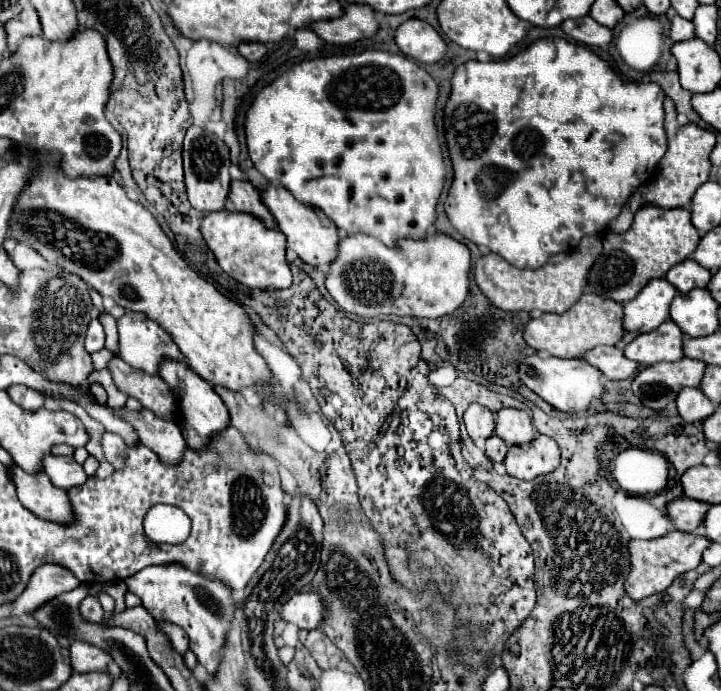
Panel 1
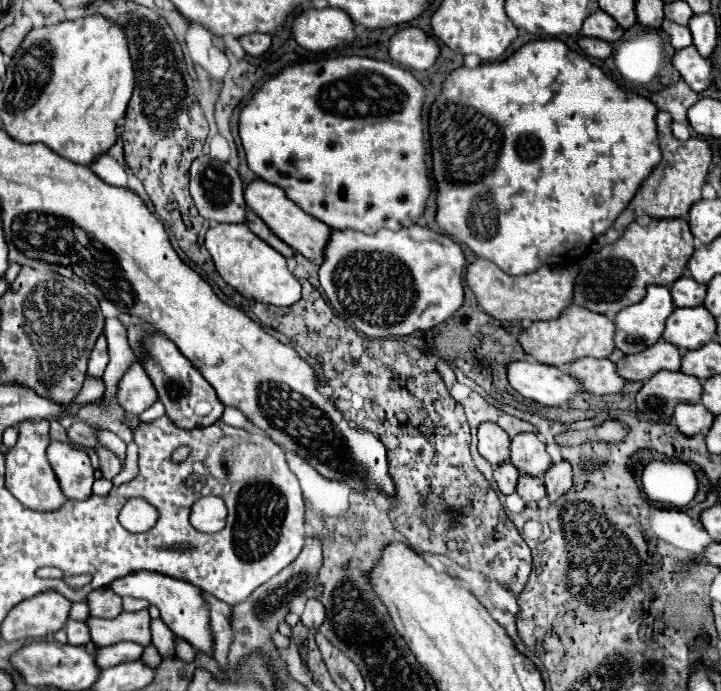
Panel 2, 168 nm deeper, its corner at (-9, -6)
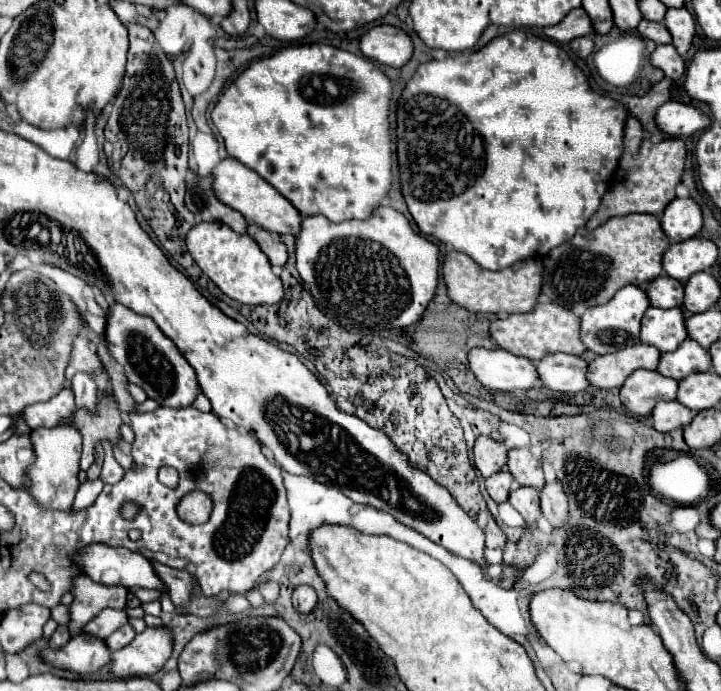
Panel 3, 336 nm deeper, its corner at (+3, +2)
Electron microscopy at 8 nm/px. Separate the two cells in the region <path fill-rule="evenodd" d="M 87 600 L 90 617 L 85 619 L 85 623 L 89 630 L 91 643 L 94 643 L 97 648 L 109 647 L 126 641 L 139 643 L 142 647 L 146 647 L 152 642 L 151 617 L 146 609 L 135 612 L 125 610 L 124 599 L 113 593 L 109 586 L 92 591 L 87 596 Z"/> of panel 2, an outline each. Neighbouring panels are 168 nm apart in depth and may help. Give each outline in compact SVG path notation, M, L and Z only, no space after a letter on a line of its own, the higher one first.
M109 586L92 591L87 600L90 617L115 619L124 610L124 599L113 593Z
M124 609L115 619L96 617L85 619L91 643L94 643L97 648L126 641L146 647L152 642L150 622L151 617L146 609L135 612Z

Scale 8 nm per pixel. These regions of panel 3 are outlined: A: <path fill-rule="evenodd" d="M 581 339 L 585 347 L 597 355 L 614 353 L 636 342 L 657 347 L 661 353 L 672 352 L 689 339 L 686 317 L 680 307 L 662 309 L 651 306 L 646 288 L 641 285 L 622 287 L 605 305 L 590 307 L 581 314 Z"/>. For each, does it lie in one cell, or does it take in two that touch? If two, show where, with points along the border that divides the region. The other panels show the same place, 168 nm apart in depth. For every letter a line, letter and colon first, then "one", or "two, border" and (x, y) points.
A: two, border (650, 305), (640, 319), (639, 339), (641, 341)

